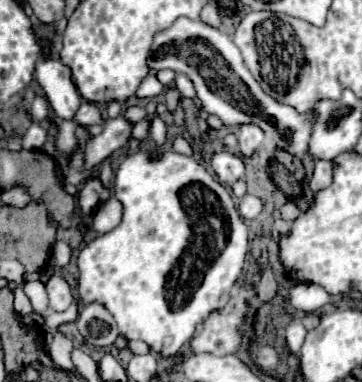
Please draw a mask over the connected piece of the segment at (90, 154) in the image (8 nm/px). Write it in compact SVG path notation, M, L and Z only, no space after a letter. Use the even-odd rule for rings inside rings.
M124 116L108 120L102 134L88 140L84 148L84 162L86 162L84 168L92 168L94 164L108 158L112 152L124 148L132 138L132 128L134 126Z

